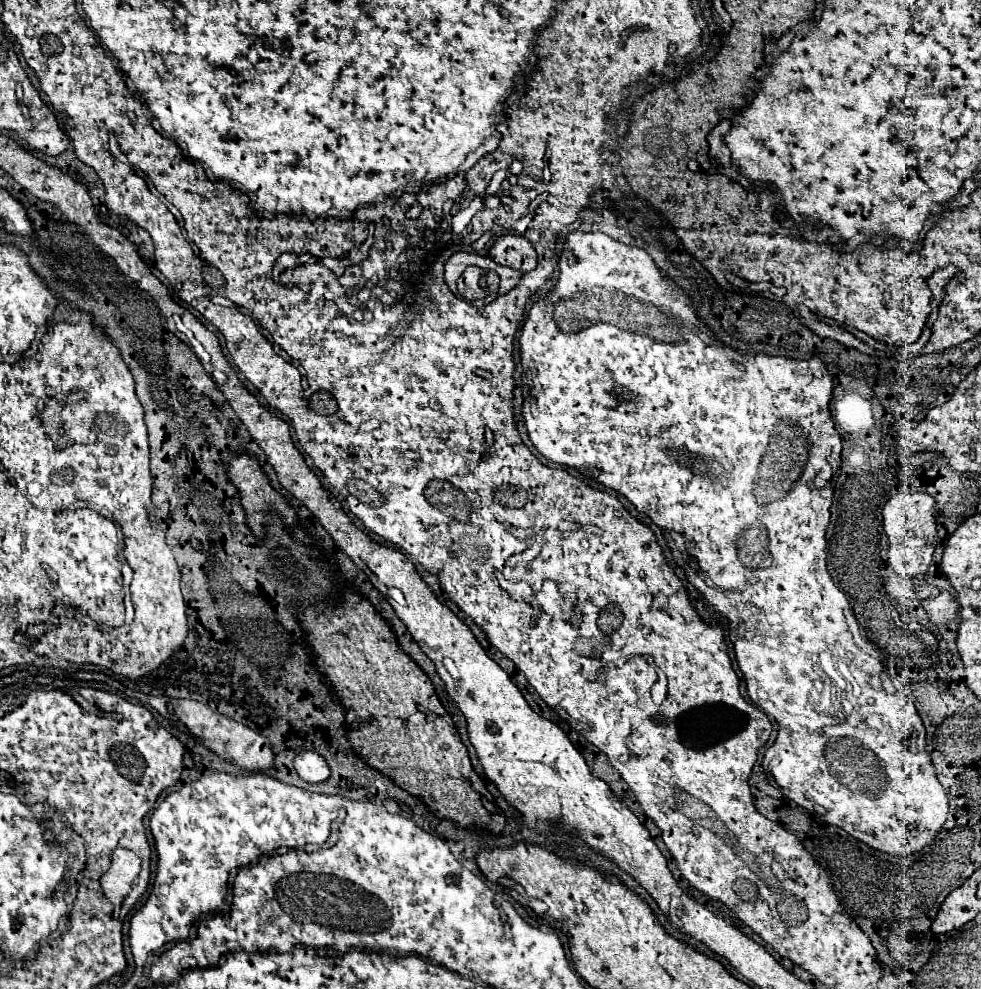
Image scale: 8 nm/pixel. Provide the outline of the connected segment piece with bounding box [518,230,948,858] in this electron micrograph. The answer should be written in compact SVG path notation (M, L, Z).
M574 230L566 234L564 250L558 256L558 282L556 288L546 294L546 298L534 302L518 340L520 362L523 366L522 393L525 399L522 415L532 446L544 458L556 464L574 468L584 476L586 471L587 475L594 475L594 480L600 484L626 496L638 512L650 516L650 520L664 532L682 531L686 538L686 552L694 562L690 562L690 569L685 569L687 581L702 594L708 612L714 610L722 616L722 620L728 622L728 634L734 644L736 662L746 678L750 698L758 704L758 708L762 708L766 714L774 714L774 718L778 720L780 730L776 742L764 752L762 758L762 768L772 774L770 784L780 786L780 792L788 800L796 802L810 814L818 816L826 824L842 828L852 838L864 842L874 850L900 858L908 858L924 850L926 846L930 846L930 842L936 838L936 834L942 830L942 824L946 822L948 798L936 778L930 754L926 752L926 732L922 726L922 718L916 712L914 702L904 693L904 685L899 682L897 688L896 682L886 674L884 657L881 654L883 652L868 640L848 599L826 572L824 534L830 520L830 506L834 496L832 466L834 468L841 465L842 452L842 440L834 428L828 408L828 402L832 398L832 376L828 374L826 366L818 358L790 360L772 358L766 354L744 356L732 348L724 348L716 340L716 336L698 320L686 292L682 292L676 284L668 282L660 274L646 250L620 244L602 232Z

